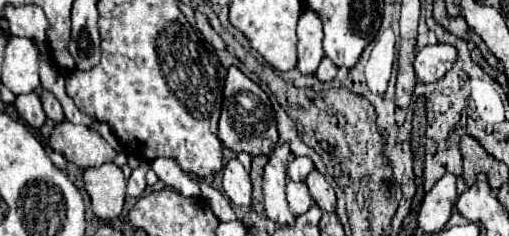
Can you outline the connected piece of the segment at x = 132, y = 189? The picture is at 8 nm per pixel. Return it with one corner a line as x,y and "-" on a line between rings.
145,165
133,169
133,173
131,173
129,181
127,181
127,195
129,195
129,197
141,197
141,195
143,195
143,191
145,191
145,187
147,187
147,183
145,183
145,173
147,173
147,167
145,167

